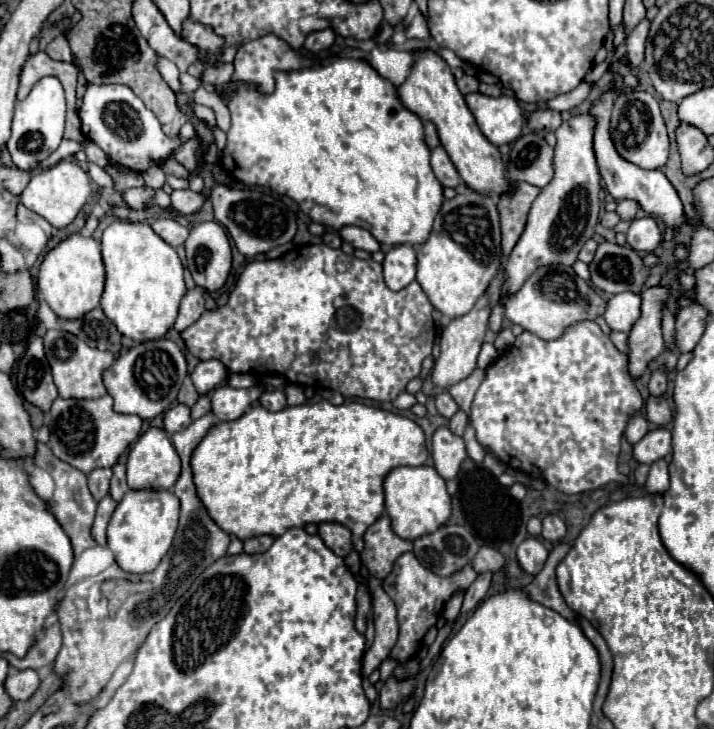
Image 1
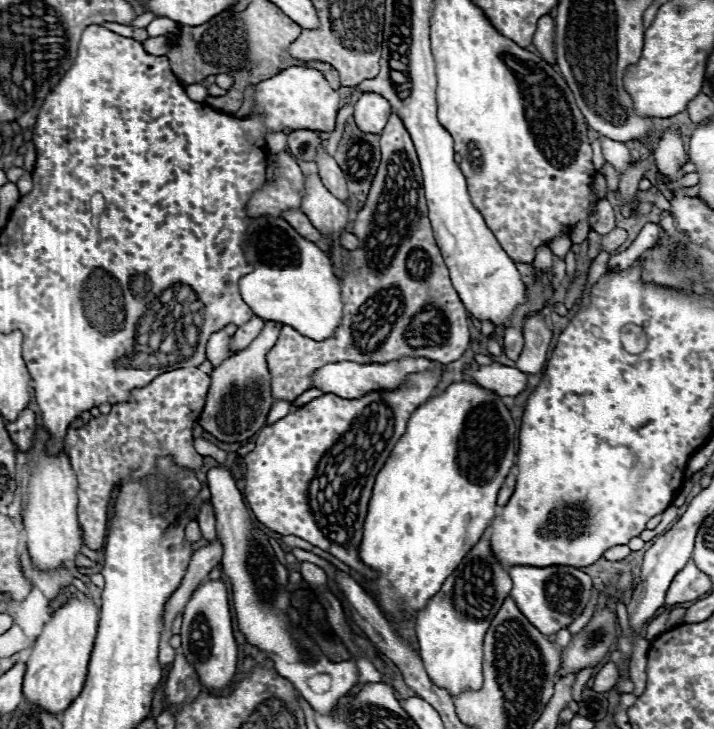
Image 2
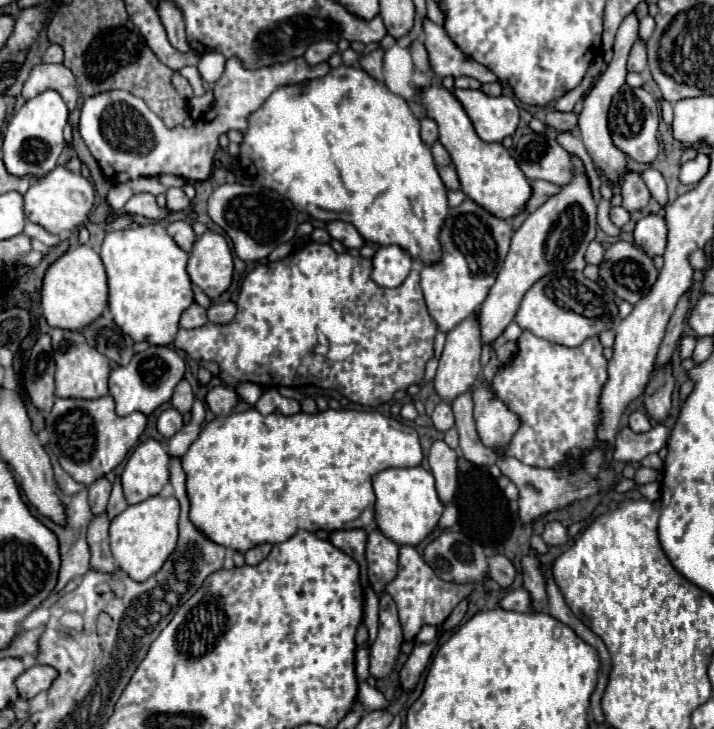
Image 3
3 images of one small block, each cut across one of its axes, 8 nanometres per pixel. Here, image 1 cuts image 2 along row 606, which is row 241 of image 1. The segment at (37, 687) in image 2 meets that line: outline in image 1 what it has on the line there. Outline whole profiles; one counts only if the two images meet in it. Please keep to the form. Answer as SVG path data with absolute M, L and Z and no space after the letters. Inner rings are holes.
M70 234L58 246L54 246L42 260L38 270L38 290L48 306L66 320L84 316L100 304L104 290L104 264L100 256L100 244L94 238L82 234Z

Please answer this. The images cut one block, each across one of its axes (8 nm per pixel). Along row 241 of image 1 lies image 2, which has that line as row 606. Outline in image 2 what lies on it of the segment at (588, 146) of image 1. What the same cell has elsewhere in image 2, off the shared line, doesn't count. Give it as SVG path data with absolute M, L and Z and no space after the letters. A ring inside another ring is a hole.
M512 566L508 572L514 582L510 596L516 600L522 614L546 636L554 636L576 620L592 598L592 578L574 566Z

